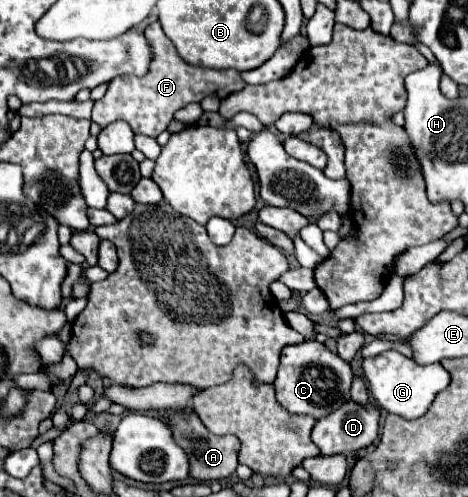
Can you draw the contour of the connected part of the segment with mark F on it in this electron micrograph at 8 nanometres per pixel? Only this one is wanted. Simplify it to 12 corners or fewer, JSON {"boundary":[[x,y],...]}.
{"boundary":[[159,22],[149,72],[115,78],[93,106],[157,138],[173,114],[247,86],[237,70],[189,66]]}

